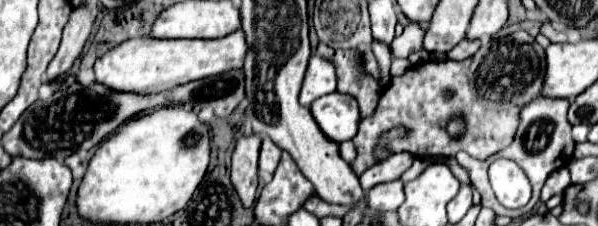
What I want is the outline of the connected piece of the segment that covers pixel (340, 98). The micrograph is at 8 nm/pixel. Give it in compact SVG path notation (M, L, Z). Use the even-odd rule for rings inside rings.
M331 92L327 96L317 98L309 106L309 110L317 126L329 140L345 142L357 134L361 116L357 112L357 102L349 94Z

